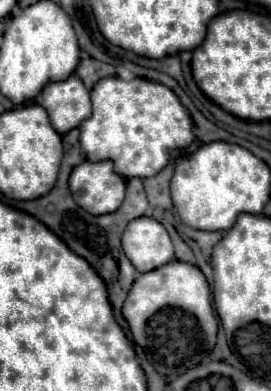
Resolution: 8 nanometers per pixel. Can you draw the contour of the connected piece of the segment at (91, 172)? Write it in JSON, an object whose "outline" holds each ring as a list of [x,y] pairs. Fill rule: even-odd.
{"outline":[[[81,162],[69,178],[73,200],[89,214],[115,212],[125,196],[125,180],[113,172],[111,162]]]}

